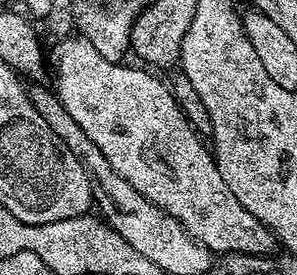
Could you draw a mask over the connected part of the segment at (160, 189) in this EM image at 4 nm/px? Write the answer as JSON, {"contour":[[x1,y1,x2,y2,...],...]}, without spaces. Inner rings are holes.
{"contour":[[71,36,52,49,50,69,52,73,56,72,54,92,67,114,109,160,110,167,150,203,173,216,194,240,213,254,249,253,255,257,268,257,271,249,277,248,276,236,261,221,254,219,238,199,234,199,234,191,226,187,226,179,222,179,218,171,211,148,188,122,171,88,165,82,163,85,155,72,135,64,106,59,106,55,98,55,94,45,84,37]]}

